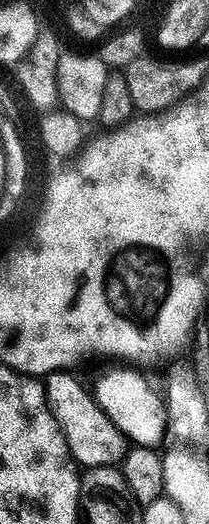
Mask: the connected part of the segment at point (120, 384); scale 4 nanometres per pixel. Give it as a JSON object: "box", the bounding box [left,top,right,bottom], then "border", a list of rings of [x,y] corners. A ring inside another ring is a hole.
{"box":[92,364,166,447],"border":[[[122,364],[116,368],[104,371],[92,385],[92,393],[95,401],[125,437],[133,444],[138,446],[157,447],[158,442],[166,436],[166,411],[163,399],[156,394],[149,382],[136,370],[124,368]]]}

